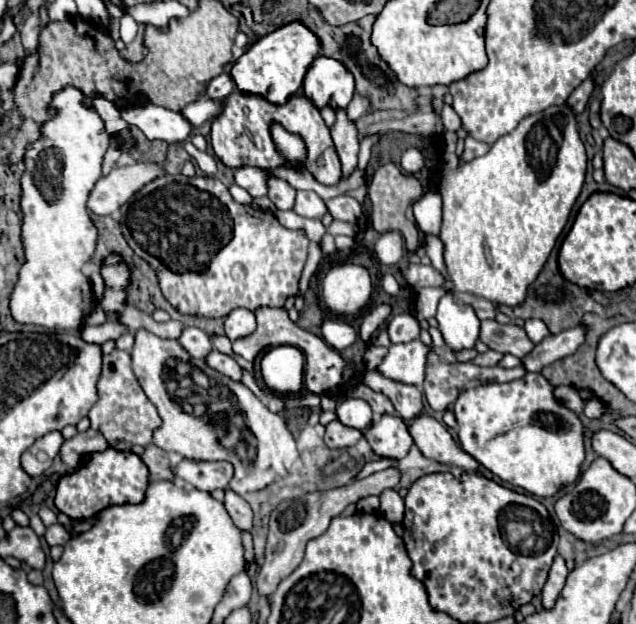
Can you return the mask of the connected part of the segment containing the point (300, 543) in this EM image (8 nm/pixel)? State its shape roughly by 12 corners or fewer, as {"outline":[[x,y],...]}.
{"outline":[[391,468],[281,502],[269,522],[259,596],[303,560],[307,542],[359,498],[395,488]]}

